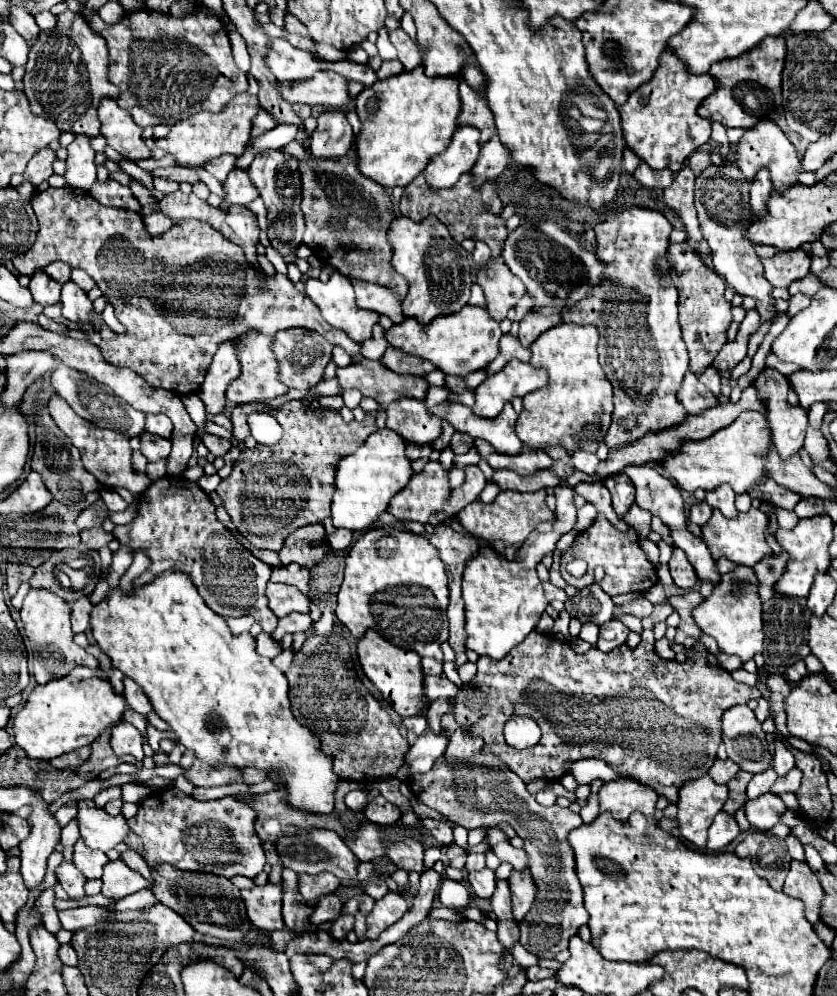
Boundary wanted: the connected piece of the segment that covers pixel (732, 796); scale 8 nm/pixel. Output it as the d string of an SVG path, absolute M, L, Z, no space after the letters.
M739 770L739 774L727 784L729 786L729 798L723 806L723 812L729 812L729 814L735 814L747 800L747 794L745 794L745 788L747 788L747 782L753 778L753 774L745 772L745 770Z

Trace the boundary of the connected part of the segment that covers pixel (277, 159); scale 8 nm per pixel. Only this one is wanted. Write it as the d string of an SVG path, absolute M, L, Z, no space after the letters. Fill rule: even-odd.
M265 150L255 156L255 160L249 166L249 178L253 186L257 188L259 196L265 202L267 212L281 212L287 216L299 214L299 202L301 202L301 178L297 172L297 160L295 156L279 150Z

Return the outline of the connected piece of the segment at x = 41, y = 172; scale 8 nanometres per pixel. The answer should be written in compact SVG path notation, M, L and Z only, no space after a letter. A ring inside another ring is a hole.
M43 148L29 160L25 168L25 180L29 180L33 186L39 186L53 174L53 168L51 168L53 162L55 162L55 152L51 148Z

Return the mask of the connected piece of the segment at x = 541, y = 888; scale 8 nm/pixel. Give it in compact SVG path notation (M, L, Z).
M475 752L473 758L463 760L463 762L461 760L447 760L445 756L441 756L441 760L437 760L433 764L433 768L429 770L427 806L467 830L479 828L479 826L495 826L501 822L511 824L511 828L517 832L517 836L523 838L523 842L525 842L523 850L529 856L529 870L535 880L535 886L537 886L537 896L535 896L531 912L539 914L539 916L551 914L555 920L555 922L519 922L521 944L529 952L533 952L535 956L543 956L543 950L545 950L545 956L549 956L549 958L559 954L561 950L565 950L569 938L575 936L579 926L587 924L587 920L589 920L589 914L585 912L585 906L583 906L583 888L581 888L577 872L575 872L573 848L571 848L571 844L567 844L567 834L583 824L579 814L573 814L569 808L561 808L561 806L547 808L547 806L537 804L535 796L531 796L527 792L523 780L515 772L511 772L511 768L499 756L491 756L485 752Z

